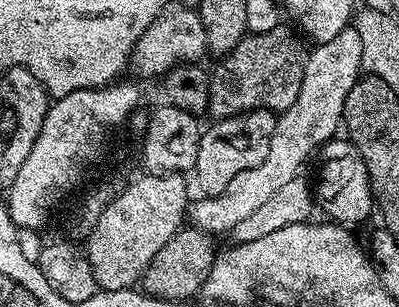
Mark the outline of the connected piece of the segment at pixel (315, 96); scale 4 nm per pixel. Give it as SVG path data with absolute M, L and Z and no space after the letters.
M353 26L340 31L329 42L315 45L306 57L304 76L295 102L275 119L268 158L264 158L260 166L236 174L221 196L202 196L195 204L193 201L188 212L189 219L194 219L191 220L193 227L211 234L228 234L287 182L299 179L301 172L298 171L309 154L321 149L325 142L335 137L334 132L339 131L344 99L361 75L362 58L360 34Z

